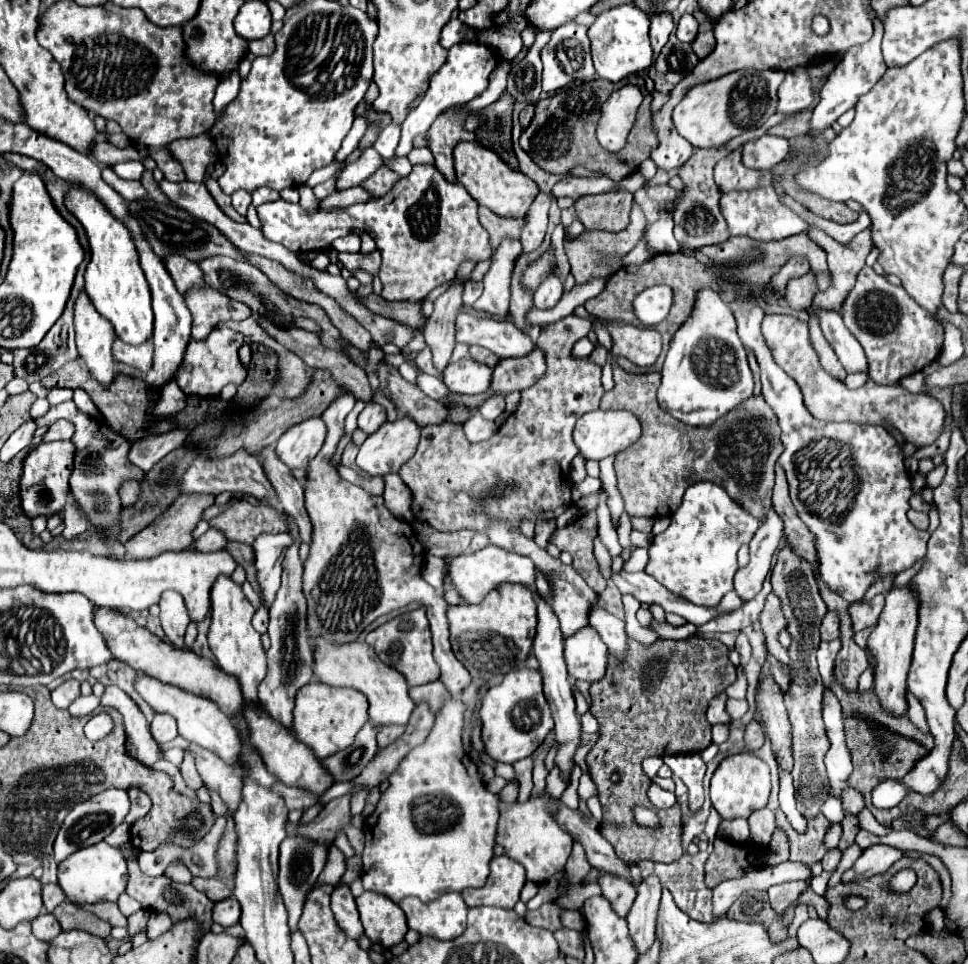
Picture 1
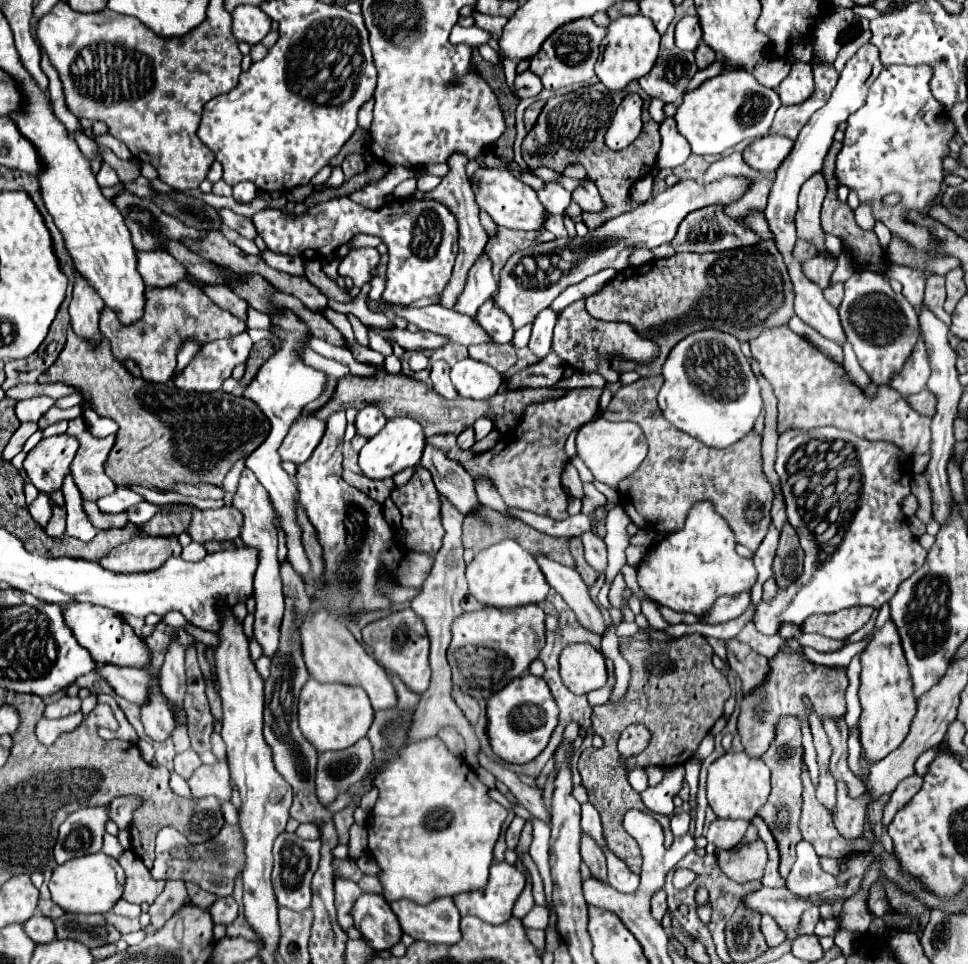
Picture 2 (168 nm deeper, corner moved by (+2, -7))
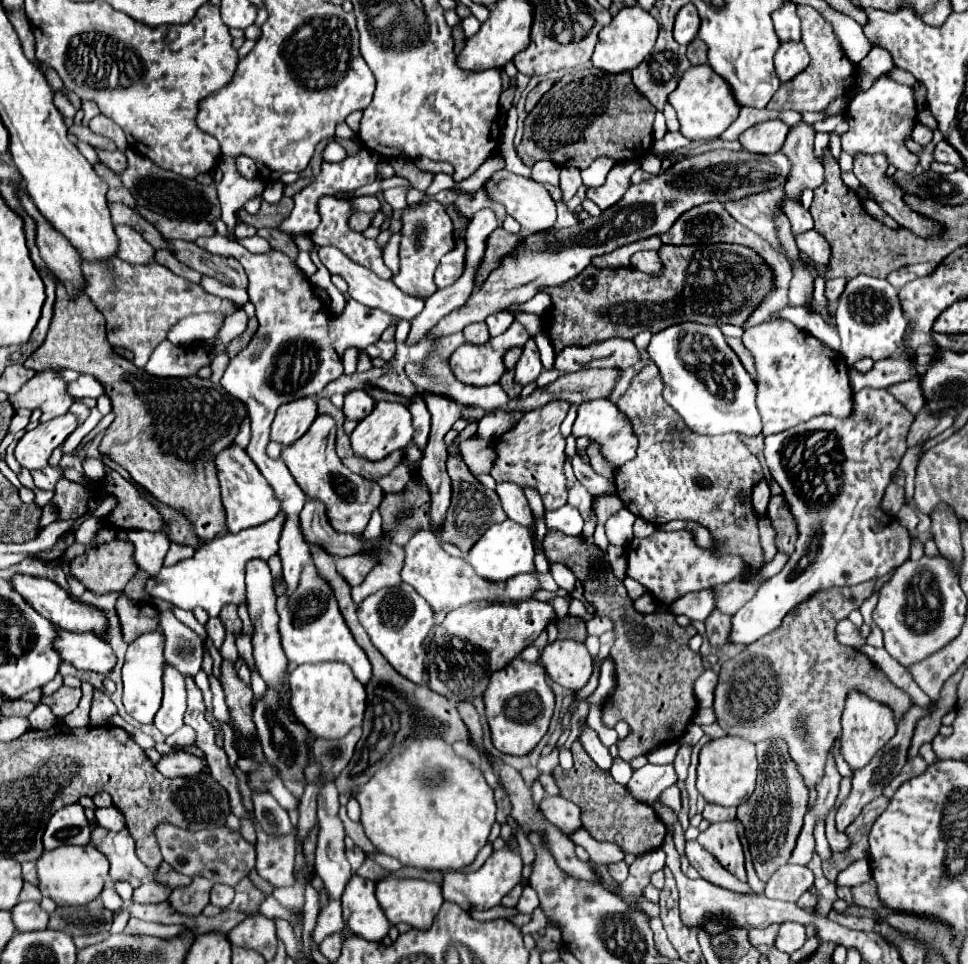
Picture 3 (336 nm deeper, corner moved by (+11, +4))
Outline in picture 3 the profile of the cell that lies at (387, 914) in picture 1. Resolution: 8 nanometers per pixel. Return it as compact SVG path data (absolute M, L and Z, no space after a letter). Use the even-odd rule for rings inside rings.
M352 875L342 895L342 909L344 921L354 935L368 941L382 941L388 935L390 921L376 901L374 887L374 881Z

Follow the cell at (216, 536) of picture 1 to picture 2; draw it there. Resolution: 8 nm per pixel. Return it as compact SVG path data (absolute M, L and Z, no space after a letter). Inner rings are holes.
M191 542L187 548L183 548L181 558L183 558L183 560L189 560L189 562L197 562L197 560L203 560L203 556L205 556L205 554L207 554L207 552L205 552L203 544Z

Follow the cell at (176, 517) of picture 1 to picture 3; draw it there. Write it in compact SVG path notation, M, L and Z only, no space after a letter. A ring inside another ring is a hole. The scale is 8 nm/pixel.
M114 539L110 543L88 549L70 561L72 575L76 575L86 589L94 593L122 591L138 571L134 559L134 545L128 539Z

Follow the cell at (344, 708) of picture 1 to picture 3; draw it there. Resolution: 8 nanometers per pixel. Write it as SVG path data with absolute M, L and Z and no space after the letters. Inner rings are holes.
M314 663L300 665L290 673L290 689L292 689L292 711L298 721L314 735L324 739L340 739L352 727L360 727L366 709L366 691L356 681L352 669L332 663Z

